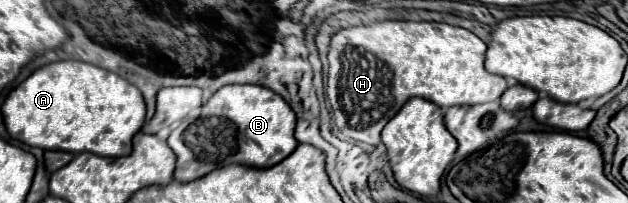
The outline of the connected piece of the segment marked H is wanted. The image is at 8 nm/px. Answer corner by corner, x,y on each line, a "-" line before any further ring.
384,21
374,25
342,29
332,37
328,53
330,71
326,81
326,97
330,101
334,121
346,137
378,145
380,133
386,127
386,123
412,97
428,99
444,109
454,105
478,105
478,103
496,101
508,89
508,83
504,77
492,75
484,69
484,57
486,57
486,43
482,39
478,39
474,33
462,27
452,27
446,23

